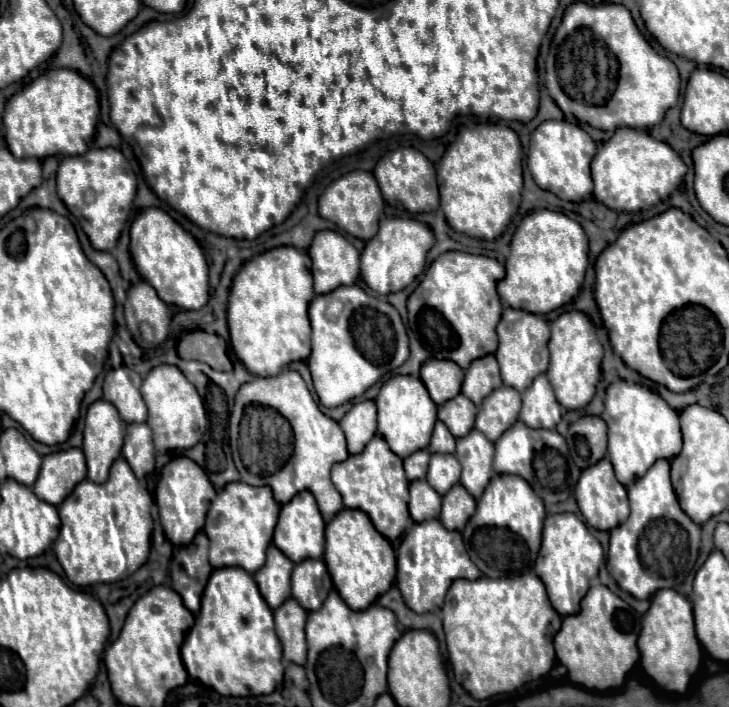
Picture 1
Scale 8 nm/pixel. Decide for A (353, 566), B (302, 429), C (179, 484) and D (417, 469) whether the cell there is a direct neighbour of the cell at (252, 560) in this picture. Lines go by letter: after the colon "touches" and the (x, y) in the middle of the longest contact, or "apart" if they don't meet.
A: apart
B: touches (273, 494)
C: touches (207, 511)
D: apart

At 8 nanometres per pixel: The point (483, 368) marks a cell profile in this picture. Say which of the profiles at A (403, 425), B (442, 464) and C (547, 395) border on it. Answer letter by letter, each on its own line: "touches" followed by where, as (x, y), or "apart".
A: apart
B: apart
C: apart

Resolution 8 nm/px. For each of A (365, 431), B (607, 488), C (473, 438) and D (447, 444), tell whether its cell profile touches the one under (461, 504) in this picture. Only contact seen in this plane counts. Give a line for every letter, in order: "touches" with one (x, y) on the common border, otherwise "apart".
A: apart
B: apart
C: touches (468, 491)
D: apart

